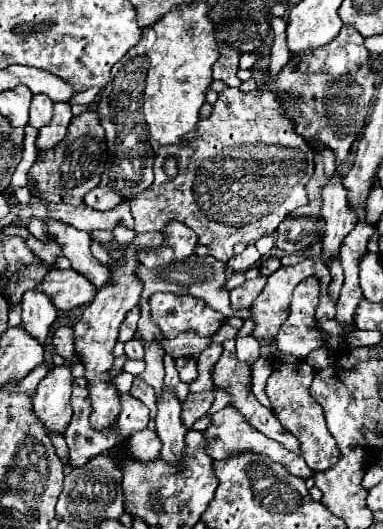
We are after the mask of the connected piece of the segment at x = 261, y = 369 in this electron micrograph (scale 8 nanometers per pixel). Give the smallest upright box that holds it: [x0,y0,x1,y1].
[252,359,272,410]

